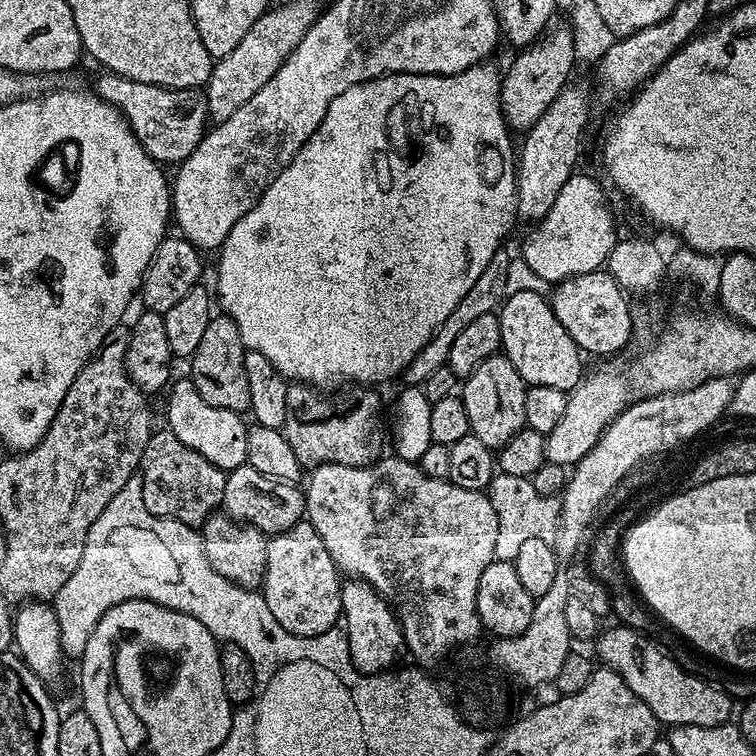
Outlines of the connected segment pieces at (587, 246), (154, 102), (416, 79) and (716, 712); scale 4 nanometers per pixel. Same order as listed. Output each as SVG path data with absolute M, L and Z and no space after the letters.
M575 172L566 180L562 189L558 190L558 197L555 198L553 206L533 228L535 229L527 234L522 244L522 258L534 275L550 282L549 284L557 284L578 274L599 271L607 265L609 255L618 243L614 216L601 186L596 179L582 172Z
M104 74L94 85L94 91L124 115L124 120L132 127L138 142L164 166L176 166L185 160L198 146L210 120L207 99L194 88L150 86L146 82Z
M481 62L475 64L473 68L462 70L458 74L450 74L449 76L435 76L434 74L414 74L413 72L392 72L388 76L379 76L373 80L367 80L361 84L350 86L350 90L342 90L342 94L338 94L338 98L334 98L334 102L330 102L330 106L326 110L326 118L322 118L322 122L318 126L318 130L314 130L314 134L310 134L310 138L302 146L302 150L298 150L298 154L291 162L282 169L282 171L271 180L267 190L258 198L258 202L247 212L242 214L242 218L238 218L238 222L234 222L234 230L230 230L230 234L226 234L223 244L218 249L220 261L216 264L216 292L218 304L222 307L223 315L229 316L238 326L238 334L242 334L242 342L245 349L249 352L261 352L266 354L266 358L274 366L274 370L278 370L281 376L289 382L299 382L309 385L317 390L323 388L332 388L335 384L344 384L347 380L353 380L356 386L380 386L383 380L388 380L391 376L399 377L407 367L408 363L415 358L416 355L428 344L436 331L446 322L446 318L453 313L454 308L458 306L462 298L466 297L470 286L474 286L474 282L482 275L482 270L489 266L490 260L496 251L502 248L503 240L512 232L512 227L518 224L516 214L516 169L518 167L517 157L514 155L514 144L512 148L512 140L510 129L504 115L500 110L500 81L502 79L501 69L496 69L492 62Z
M627 626L608 628L595 637L596 652L600 655L599 663L606 668L612 668L634 690L661 725L677 728L678 726L718 726L729 723L732 712L733 697L724 691L723 687L712 689L704 680L691 676L680 669L676 660L671 660L658 645L643 631L637 631Z

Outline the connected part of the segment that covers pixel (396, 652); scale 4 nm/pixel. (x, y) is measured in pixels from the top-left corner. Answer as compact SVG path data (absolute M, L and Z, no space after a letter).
M345 579L340 585L340 597L342 631L348 637L352 665L365 674L389 671L397 663L395 660L399 658L400 652L405 651L404 632L400 629L395 611L363 580Z

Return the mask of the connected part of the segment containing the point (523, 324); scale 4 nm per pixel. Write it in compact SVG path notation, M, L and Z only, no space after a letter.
M524 288L521 292L514 291L500 304L500 346L503 355L518 370L525 385L554 386L554 390L569 393L573 388L580 387L580 347L566 334L562 322L554 314L551 303L544 300L536 292Z

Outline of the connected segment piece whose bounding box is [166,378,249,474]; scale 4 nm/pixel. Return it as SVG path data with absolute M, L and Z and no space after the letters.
M192 379L178 380L166 392L166 397L168 396L167 431L174 433L178 442L186 442L186 446L190 446L190 450L198 450L198 454L202 454L202 458L206 458L206 462L214 462L214 466L218 466L226 474L233 472L236 468L245 467L248 462L246 434L249 430L249 425L244 424L245 417L239 412L210 406L210 402L206 402L206 398L202 398L202 394L198 394Z

